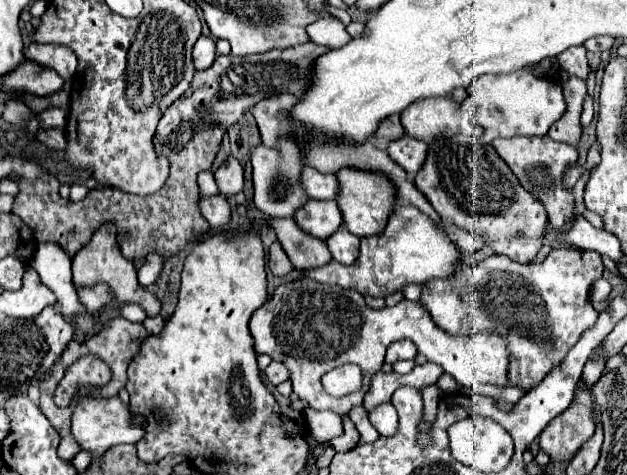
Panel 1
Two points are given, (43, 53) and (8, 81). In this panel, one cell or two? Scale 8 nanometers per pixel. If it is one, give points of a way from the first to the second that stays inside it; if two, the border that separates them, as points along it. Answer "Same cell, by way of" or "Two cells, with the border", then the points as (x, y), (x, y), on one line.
Two cells, with the border (28, 61), (33, 61), (41, 64), (41, 66), (56, 70), (58, 72), (58, 75), (64, 78), (65, 82)

